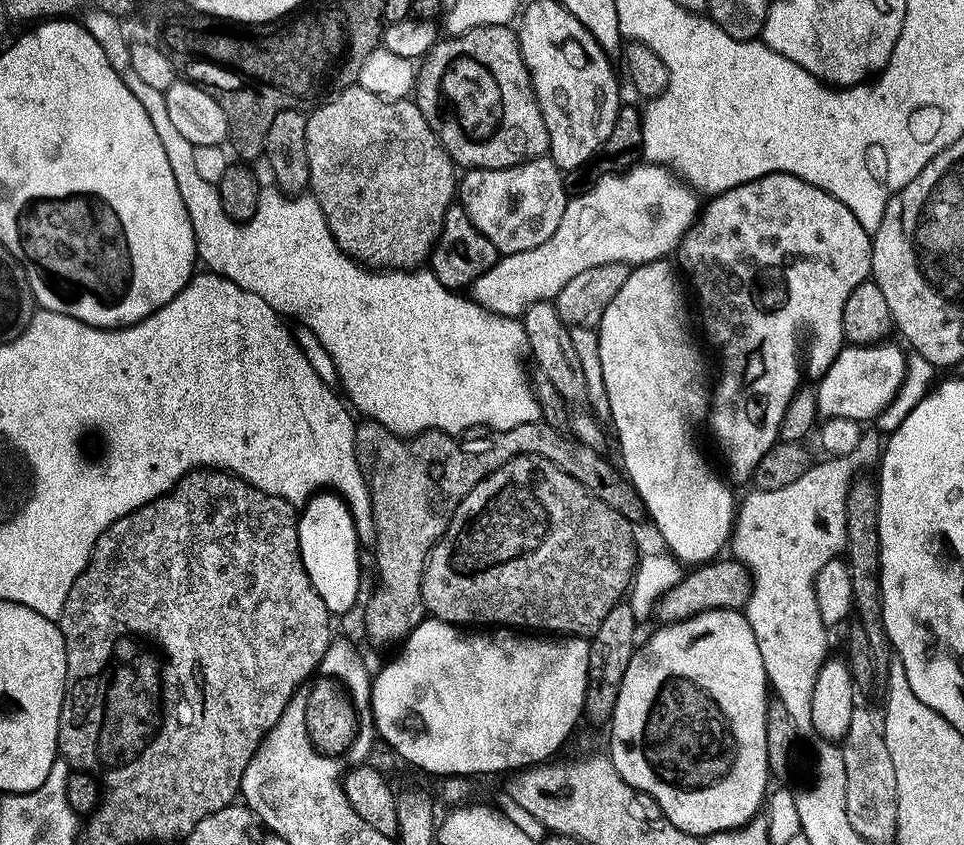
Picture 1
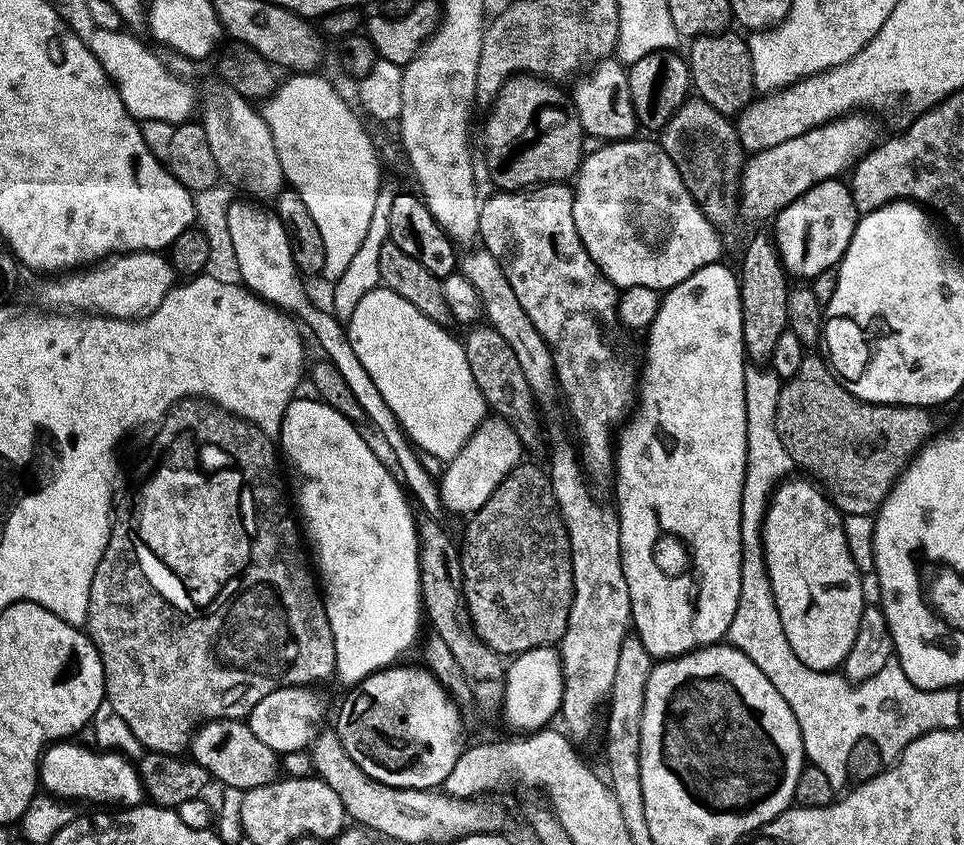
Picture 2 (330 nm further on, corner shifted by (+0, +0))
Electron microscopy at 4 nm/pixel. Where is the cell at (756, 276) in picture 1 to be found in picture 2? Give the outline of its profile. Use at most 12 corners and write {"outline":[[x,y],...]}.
{"outline":[[823,180],[776,213],[789,277],[837,267],[856,229],[851,187]]}

